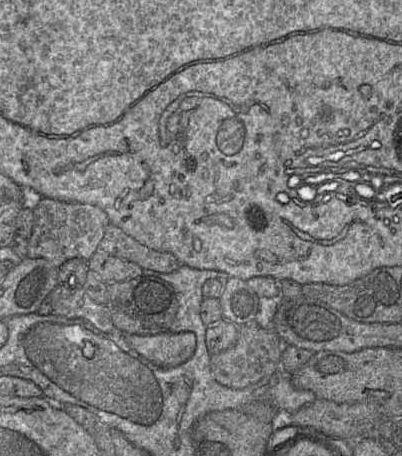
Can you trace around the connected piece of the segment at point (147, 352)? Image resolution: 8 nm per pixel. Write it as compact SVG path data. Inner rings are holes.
M193 332L126 334L128 345L139 355L162 368L172 368L189 360L196 348Z

